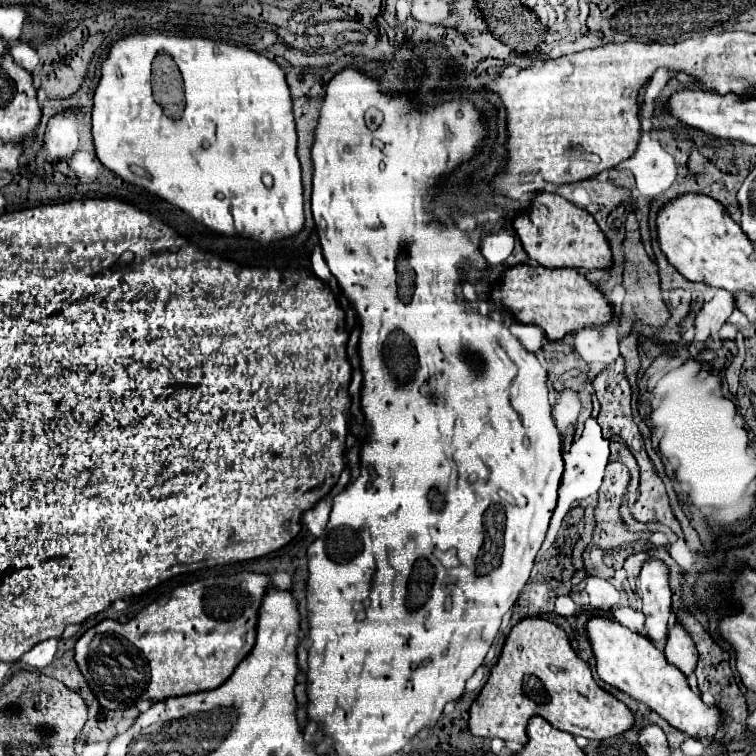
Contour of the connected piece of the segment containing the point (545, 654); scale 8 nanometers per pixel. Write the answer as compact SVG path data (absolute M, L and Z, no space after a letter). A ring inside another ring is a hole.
M528 617L512 627L496 667L492 669L478 699L472 703L468 723L470 733L476 737L500 737L504 741L526 743L528 719L544 713L544 703L550 703L546 685L564 685L562 695L550 695L552 703L554 699L598 699L600 713L612 713L612 717L618 717L616 707L622 703L594 681L590 665L576 655L566 631L546 619Z

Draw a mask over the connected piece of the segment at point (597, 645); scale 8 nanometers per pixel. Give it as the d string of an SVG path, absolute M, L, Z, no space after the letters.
M592 617L586 629L596 655L596 671L604 683L644 703L684 735L714 741L722 725L720 709L706 705L702 697L690 689L686 675L666 663L664 653L660 653L648 637L632 633L628 627L606 617Z

